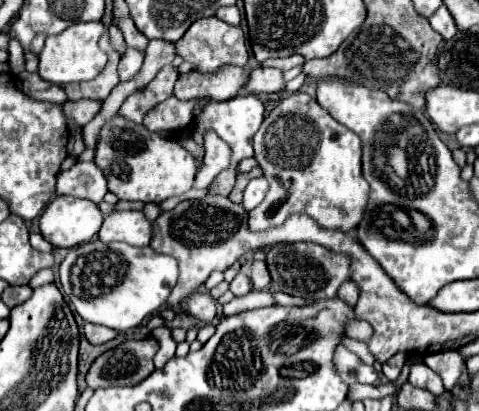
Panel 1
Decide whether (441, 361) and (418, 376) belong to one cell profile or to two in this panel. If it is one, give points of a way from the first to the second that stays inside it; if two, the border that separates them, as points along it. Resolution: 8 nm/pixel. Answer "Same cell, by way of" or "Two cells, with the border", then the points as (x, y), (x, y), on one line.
Two cells, with the border (424, 362), (432, 370), (434, 370), (436, 374), (440, 375), (440, 378), (442, 378), (444, 386), (447, 388), (447, 390)

